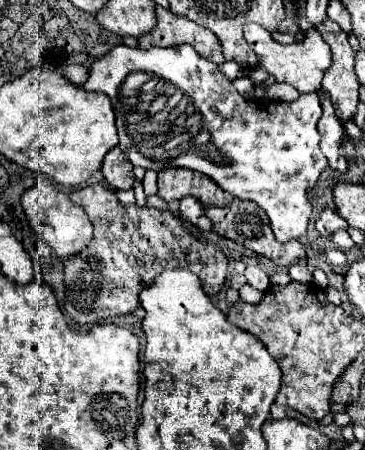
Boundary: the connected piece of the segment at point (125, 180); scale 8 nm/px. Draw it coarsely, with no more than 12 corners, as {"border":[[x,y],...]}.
{"border":[[119,147],[105,155],[101,173],[113,189],[133,189],[133,165]]}

